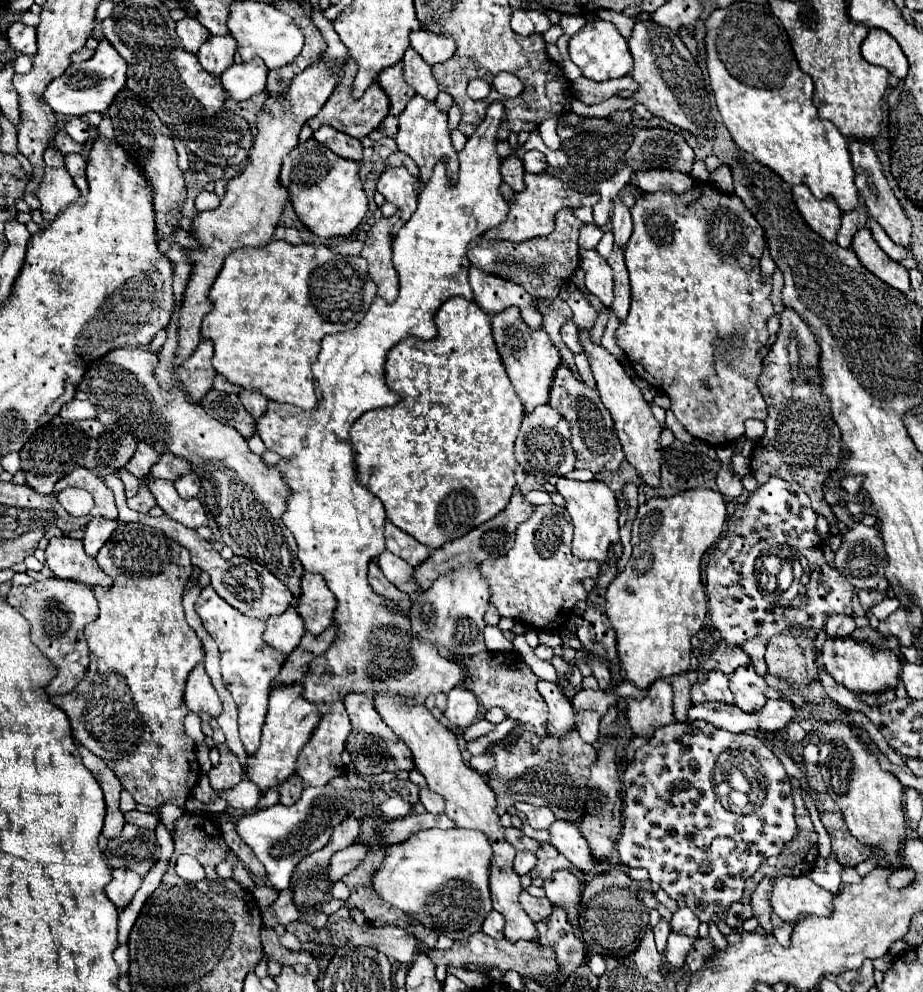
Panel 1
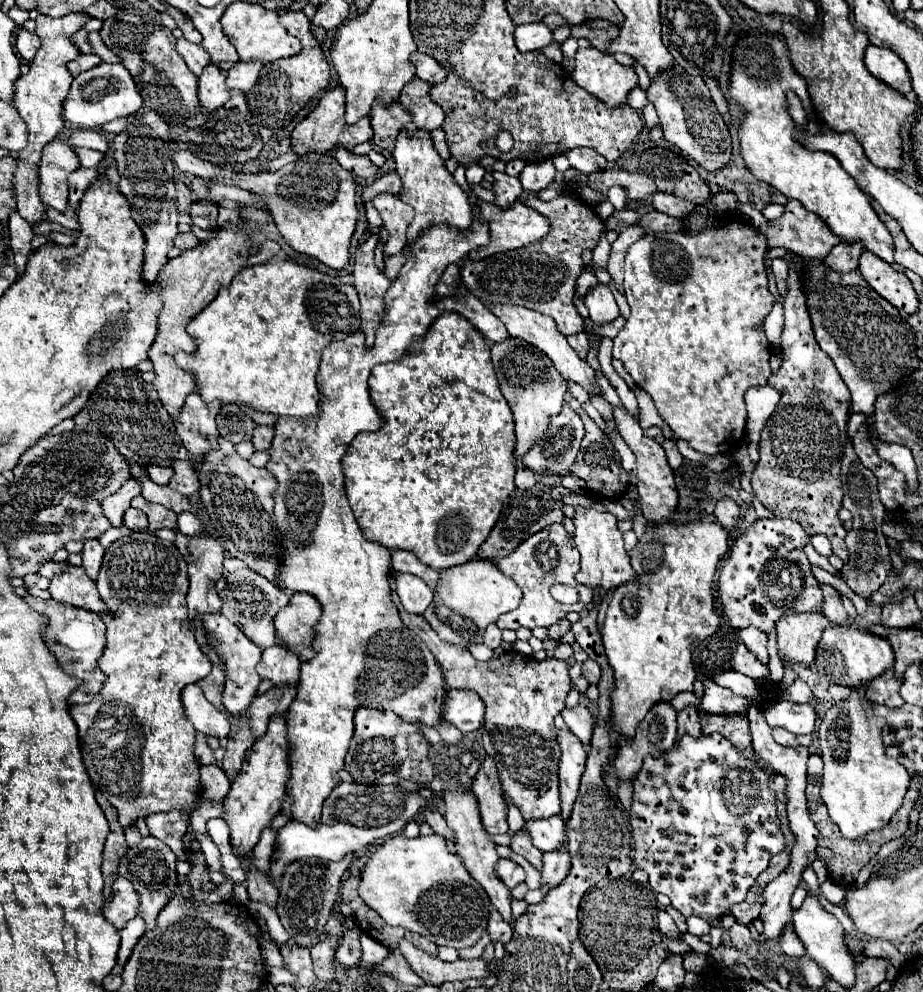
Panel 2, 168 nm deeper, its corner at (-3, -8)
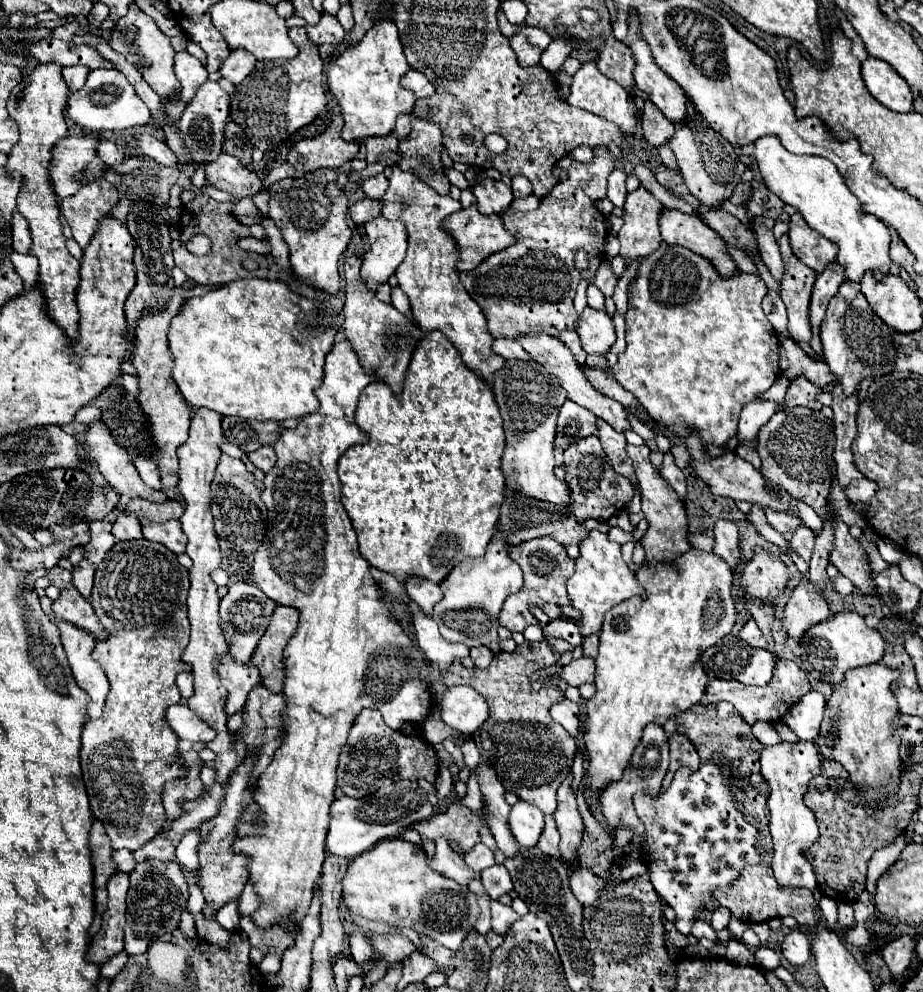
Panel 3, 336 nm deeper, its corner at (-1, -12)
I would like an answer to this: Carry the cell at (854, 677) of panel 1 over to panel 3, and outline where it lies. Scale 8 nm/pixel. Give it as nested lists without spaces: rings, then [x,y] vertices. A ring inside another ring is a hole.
[[[840,612],[838,616],[826,620],[824,624],[810,628],[800,642],[802,650],[802,668],[816,680],[838,684],[844,680],[844,674],[852,668],[878,664],[884,656],[884,640],[878,630],[866,626],[864,618],[856,612]]]

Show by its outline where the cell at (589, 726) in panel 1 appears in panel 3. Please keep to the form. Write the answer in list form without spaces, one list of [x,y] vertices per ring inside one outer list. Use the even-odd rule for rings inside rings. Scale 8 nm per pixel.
[[[570,700],[558,702],[550,708],[550,716],[558,724],[562,724],[572,738],[578,738],[578,734],[582,732],[582,728],[580,728],[580,706],[578,704],[574,704]]]

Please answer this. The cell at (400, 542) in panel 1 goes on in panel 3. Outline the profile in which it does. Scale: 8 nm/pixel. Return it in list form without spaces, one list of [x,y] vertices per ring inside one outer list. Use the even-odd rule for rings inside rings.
[[[410,576],[404,586],[406,586],[408,596],[424,610],[424,614],[432,614],[434,604],[442,600],[440,586],[436,582],[422,578],[422,576]]]

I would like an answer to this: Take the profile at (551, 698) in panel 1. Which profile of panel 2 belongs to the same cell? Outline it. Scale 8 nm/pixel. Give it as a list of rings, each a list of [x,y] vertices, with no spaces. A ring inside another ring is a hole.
[[[558,730],[558,744],[562,750],[560,756],[560,800],[562,800],[562,820],[568,822],[570,814],[572,814],[572,806],[578,794],[578,786],[580,786],[580,776],[584,772],[584,762],[586,762],[586,750],[582,746],[582,742],[566,730]]]

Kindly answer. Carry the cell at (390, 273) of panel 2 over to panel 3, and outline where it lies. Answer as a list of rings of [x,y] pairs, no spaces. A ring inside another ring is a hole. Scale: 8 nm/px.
[[[392,286],[392,306],[396,310],[400,310],[402,314],[408,314],[410,312],[410,300],[408,296],[402,292],[400,286]]]

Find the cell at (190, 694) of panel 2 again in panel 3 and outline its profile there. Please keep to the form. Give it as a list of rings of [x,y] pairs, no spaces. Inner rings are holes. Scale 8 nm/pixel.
[[[172,704],[166,710],[166,720],[180,738],[190,740],[194,744],[212,742],[216,738],[216,732],[212,732],[212,728],[184,704]]]

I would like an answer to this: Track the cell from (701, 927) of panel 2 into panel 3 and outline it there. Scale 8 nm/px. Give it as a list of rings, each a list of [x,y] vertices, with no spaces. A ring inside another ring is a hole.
[[[696,920],[694,922],[694,926],[692,926],[692,932],[690,932],[692,936],[696,936],[696,938],[708,938],[708,940],[716,940],[716,930],[706,922],[706,920]]]

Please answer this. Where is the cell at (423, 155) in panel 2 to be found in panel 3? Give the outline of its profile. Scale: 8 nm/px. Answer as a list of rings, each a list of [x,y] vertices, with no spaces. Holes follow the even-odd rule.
[[[394,166],[390,186],[382,198],[382,216],[402,220],[408,228],[408,252],[404,262],[396,268],[398,284],[408,294],[412,314],[420,328],[424,332],[442,330],[462,354],[464,364],[480,372],[484,380],[492,384],[492,374],[504,366],[504,358],[492,352],[492,338],[486,332],[484,314],[458,278],[456,264],[460,262],[460,246],[444,230],[444,220],[458,210],[462,210],[460,200],[454,200],[448,194],[438,194],[420,176],[416,176],[416,172],[406,172],[400,170],[400,166]]]

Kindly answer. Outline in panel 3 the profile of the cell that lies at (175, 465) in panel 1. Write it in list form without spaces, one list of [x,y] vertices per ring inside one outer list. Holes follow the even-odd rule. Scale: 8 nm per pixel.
[[[138,460],[134,462],[136,470],[140,472],[142,480],[150,486],[150,488],[156,488],[156,490],[162,490],[162,482],[160,482],[160,472],[158,472],[158,466],[156,462],[152,460]]]

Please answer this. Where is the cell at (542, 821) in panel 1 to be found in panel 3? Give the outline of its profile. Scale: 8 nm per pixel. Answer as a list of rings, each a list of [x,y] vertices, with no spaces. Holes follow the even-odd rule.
[[[498,652],[492,664],[484,670],[464,668],[458,660],[442,672],[444,684],[464,684],[484,696],[490,708],[488,720],[480,728],[480,748],[496,770],[506,790],[514,792],[520,800],[526,800],[542,810],[542,814],[556,812],[556,790],[564,776],[570,772],[570,764],[576,754],[576,742],[560,724],[550,718],[550,708],[564,700],[560,688],[534,688],[532,674],[536,666],[532,660],[518,652]]]

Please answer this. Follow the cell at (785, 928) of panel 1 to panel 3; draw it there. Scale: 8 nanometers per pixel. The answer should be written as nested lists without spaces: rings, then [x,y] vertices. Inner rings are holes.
[[[792,930],[782,940],[782,954],[792,966],[802,966],[810,960],[808,936],[802,930]]]

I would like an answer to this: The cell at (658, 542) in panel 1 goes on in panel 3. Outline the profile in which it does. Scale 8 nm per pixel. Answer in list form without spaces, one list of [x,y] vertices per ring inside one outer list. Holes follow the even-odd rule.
[[[692,546],[676,560],[644,562],[636,570],[636,580],[646,590],[646,596],[632,596],[610,608],[600,630],[600,654],[596,658],[594,682],[596,694],[586,702],[588,722],[584,726],[584,744],[590,758],[586,786],[592,790],[604,790],[610,782],[620,780],[646,724],[664,724],[670,716],[676,716],[702,700],[706,690],[706,672],[702,668],[700,654],[730,634],[736,622],[732,596],[734,572],[722,556],[714,552],[704,552]]]

